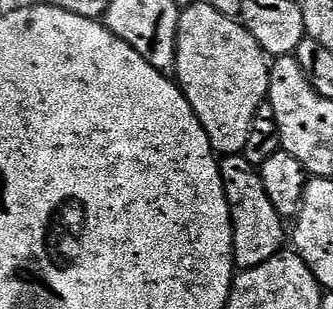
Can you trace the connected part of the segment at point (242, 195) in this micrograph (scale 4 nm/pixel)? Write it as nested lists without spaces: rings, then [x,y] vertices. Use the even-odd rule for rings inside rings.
[[[241,153],[220,159],[220,172],[232,218],[232,257],[240,271],[249,271],[270,261],[270,257],[277,255],[286,243],[285,220],[280,218],[278,209],[274,209],[270,197],[266,197],[257,164],[252,164],[246,156]]]

